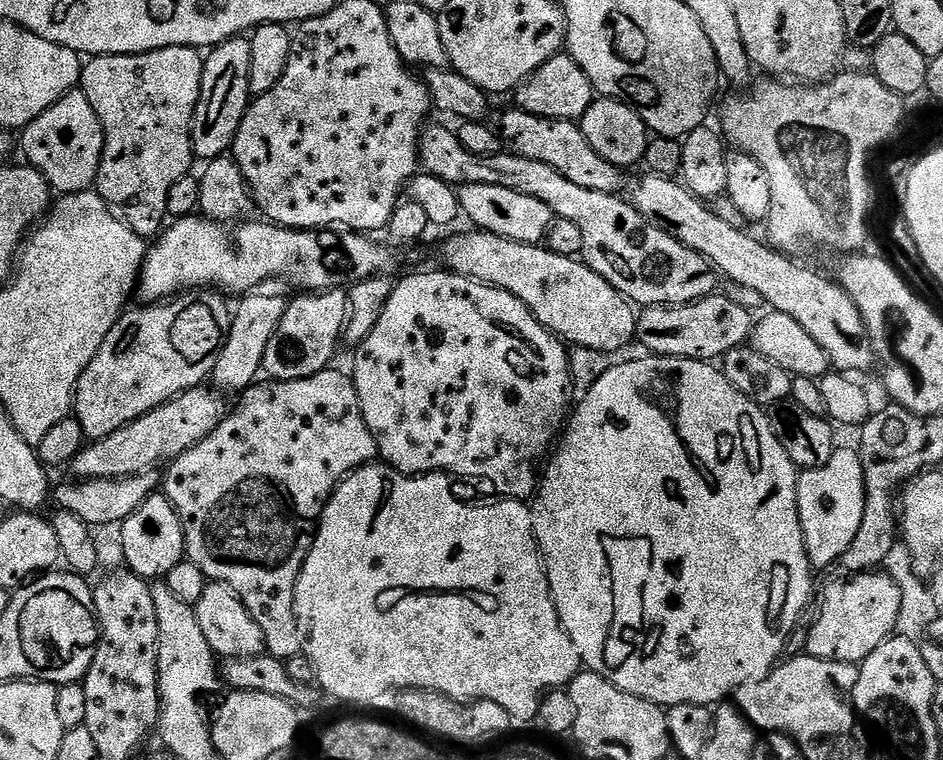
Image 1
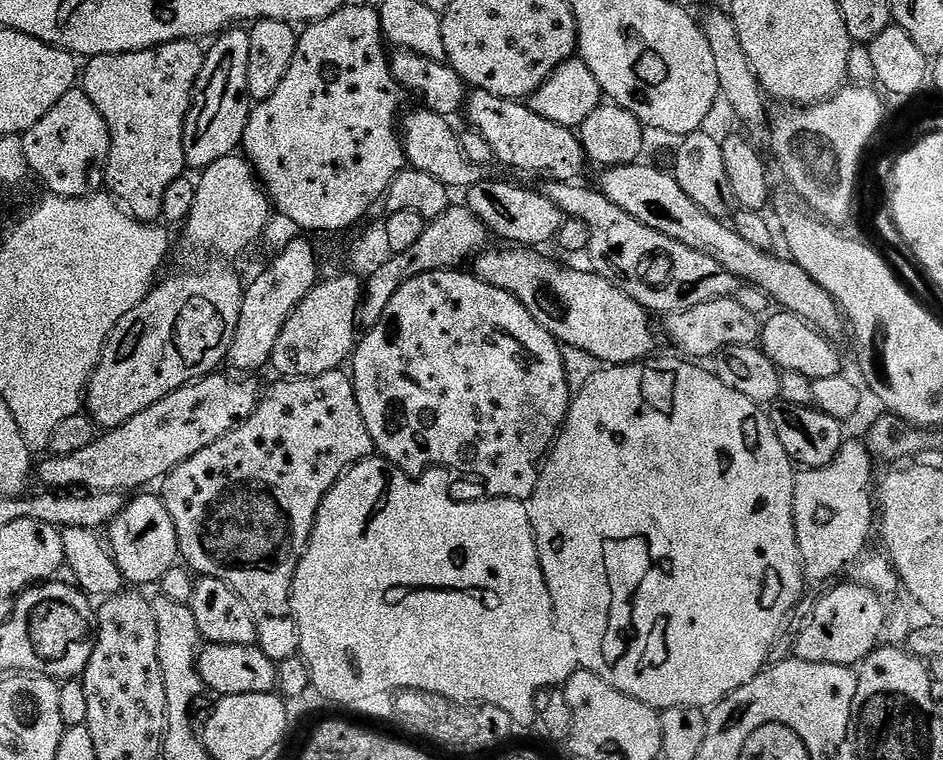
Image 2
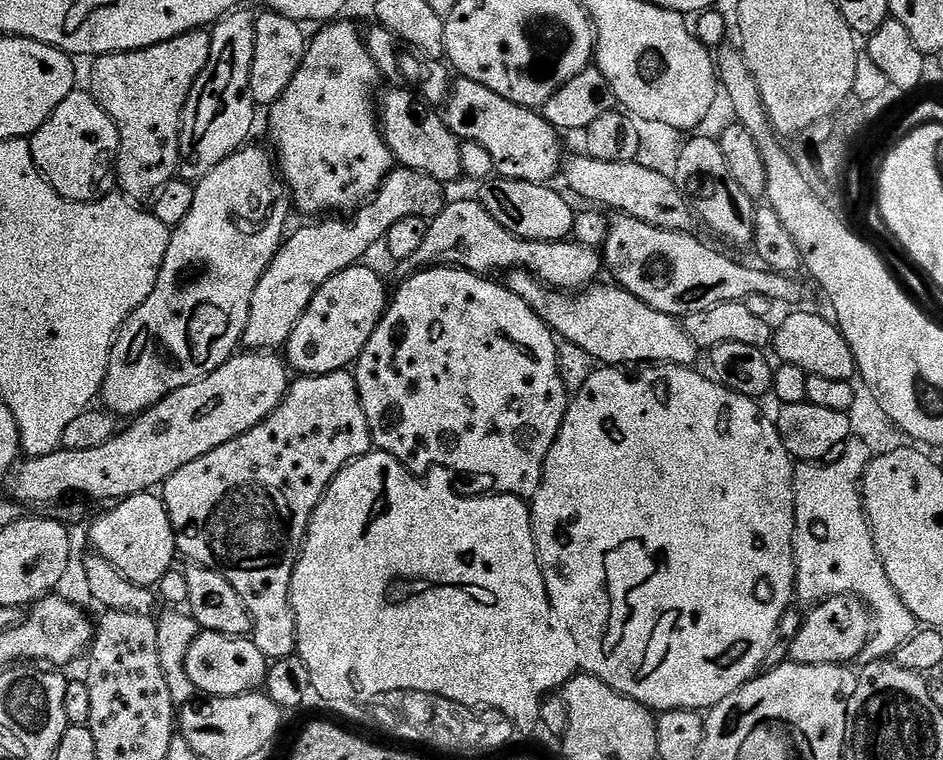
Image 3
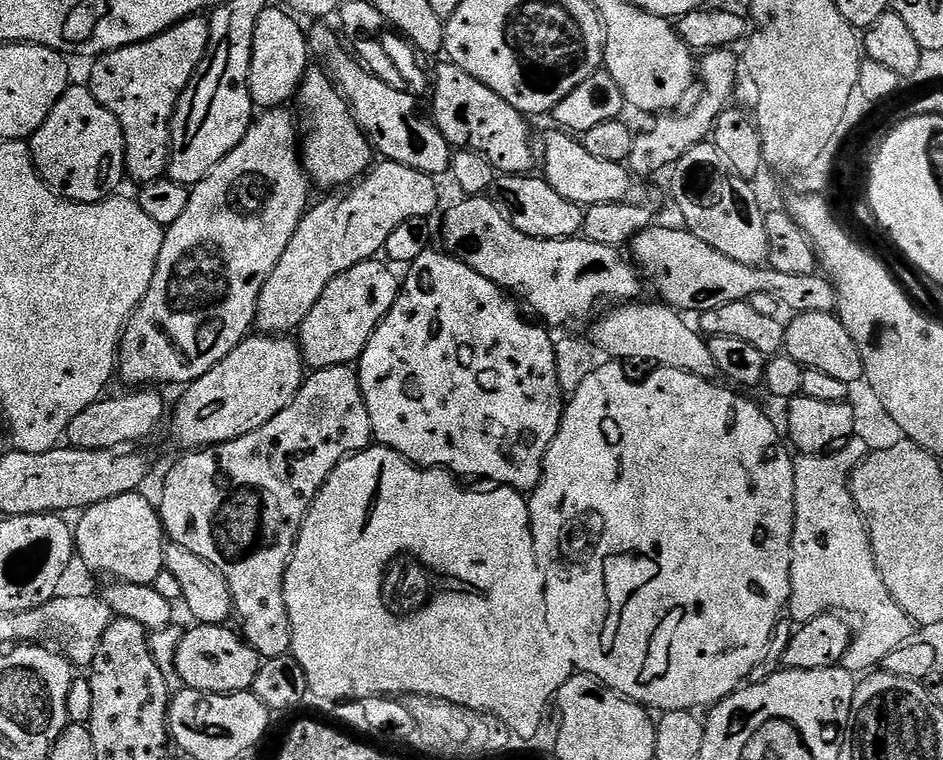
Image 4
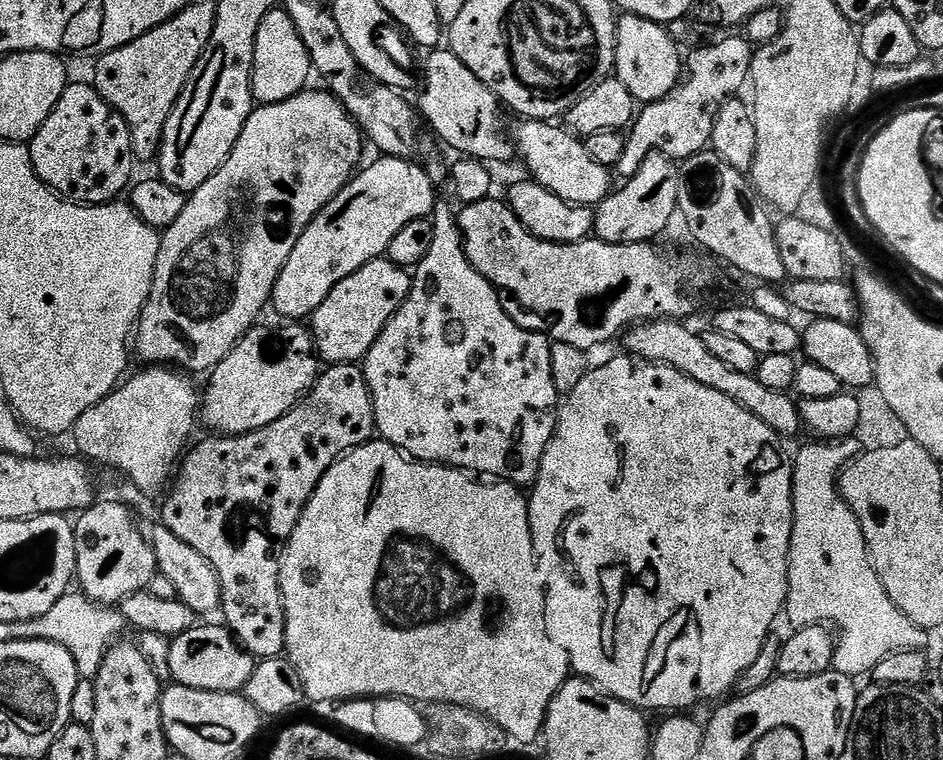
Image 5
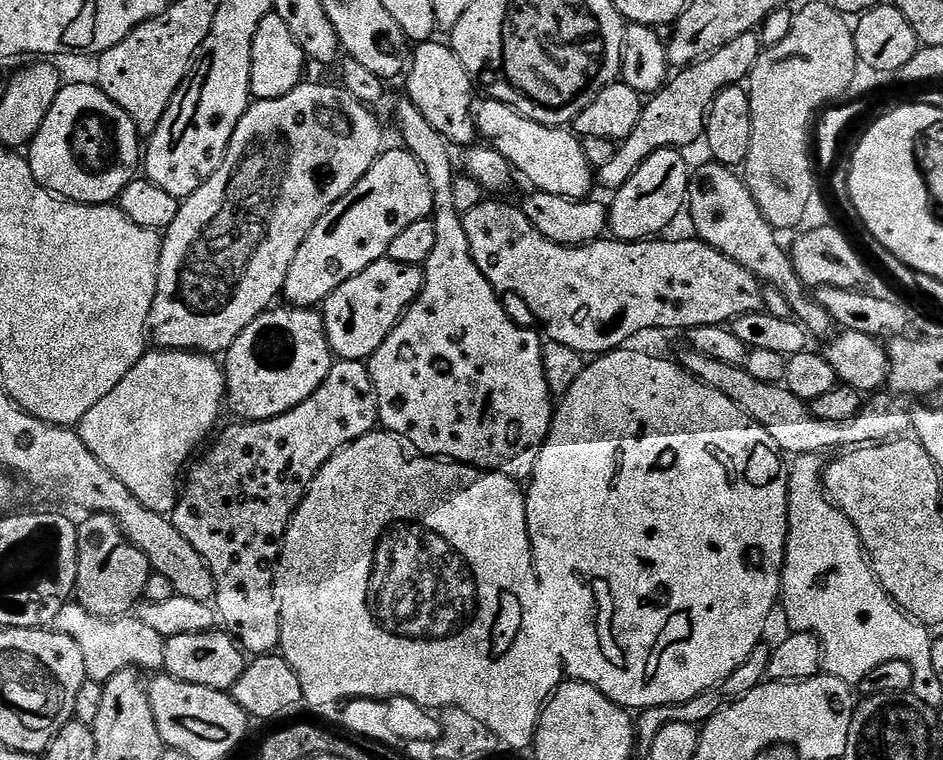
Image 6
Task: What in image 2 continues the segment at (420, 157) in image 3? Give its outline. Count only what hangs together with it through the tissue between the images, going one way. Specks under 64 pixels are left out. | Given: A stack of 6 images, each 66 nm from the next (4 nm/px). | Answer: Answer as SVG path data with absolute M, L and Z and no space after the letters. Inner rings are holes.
M417 108L417 112L412 112L409 116L407 113L402 120L405 161L415 171L430 174L430 178L438 178L438 182L442 182L450 190L467 190L486 179L485 165L475 164L466 158L457 129L452 129L445 117L434 114L429 108Z

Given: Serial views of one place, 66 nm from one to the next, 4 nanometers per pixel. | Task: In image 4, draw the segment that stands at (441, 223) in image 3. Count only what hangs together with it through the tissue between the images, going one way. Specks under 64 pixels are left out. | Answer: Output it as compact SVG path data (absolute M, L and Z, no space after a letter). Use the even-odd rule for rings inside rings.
M487 195L460 198L445 214L444 244L470 270L478 270L482 278L490 278L499 288L515 294L521 301L524 299L552 330L567 329L567 324L587 325L597 315L599 304L615 306L635 301L640 284L642 288L636 265L625 253L624 256L620 253L619 247L602 246L583 238L530 238L530 234L514 230L504 211Z

